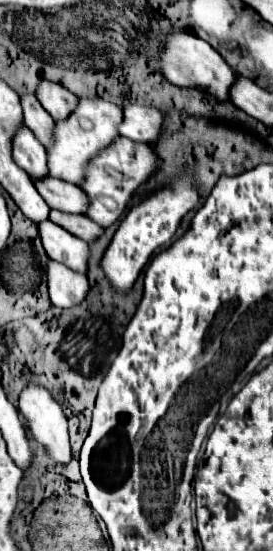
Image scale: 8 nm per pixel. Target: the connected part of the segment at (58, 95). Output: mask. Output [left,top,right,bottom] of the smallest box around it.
[35,79,75,119]

